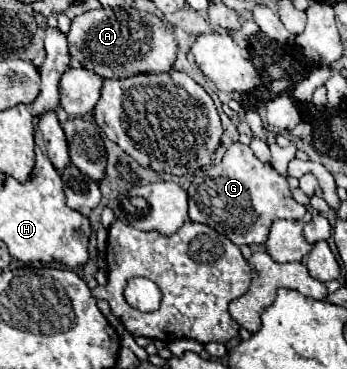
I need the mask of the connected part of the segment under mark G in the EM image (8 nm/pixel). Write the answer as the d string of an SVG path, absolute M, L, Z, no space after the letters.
M233 143L223 161L211 171L195 175L189 193L189 219L209 225L217 233L225 235L237 247L263 245L267 231L275 219L303 219L305 207L299 205L287 187L287 179L281 177L271 165L261 163L251 147Z

